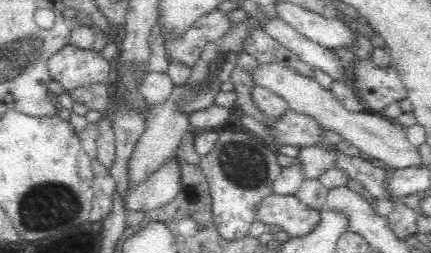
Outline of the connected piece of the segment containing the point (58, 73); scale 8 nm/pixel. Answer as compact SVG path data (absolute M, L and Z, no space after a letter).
M65 46L47 60L51 80L60 82L65 91L108 78L110 61L92 48Z

